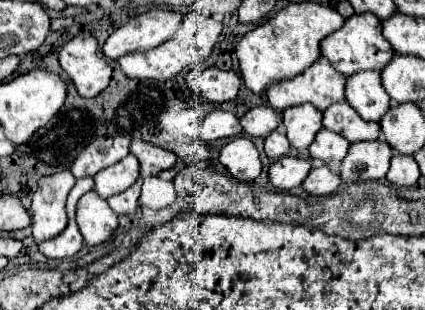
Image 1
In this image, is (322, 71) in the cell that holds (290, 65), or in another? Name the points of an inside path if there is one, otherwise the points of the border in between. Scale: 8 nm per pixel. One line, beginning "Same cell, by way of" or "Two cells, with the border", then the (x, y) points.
Two cells, with the border (271, 85), (277, 83), (277, 81), (287, 81), (288, 78), (295, 78), (303, 73), (304, 70), (307, 70), (308, 66), (311, 66), (321, 55)

